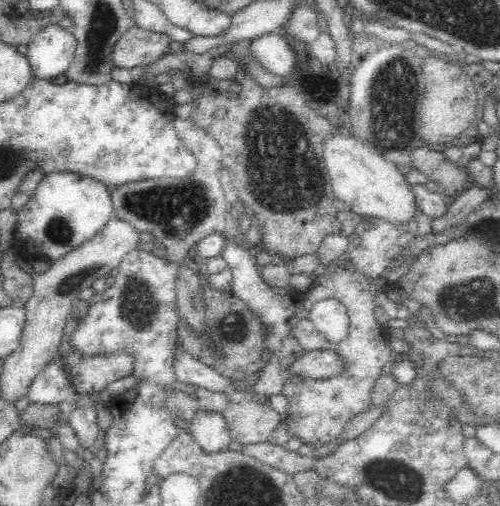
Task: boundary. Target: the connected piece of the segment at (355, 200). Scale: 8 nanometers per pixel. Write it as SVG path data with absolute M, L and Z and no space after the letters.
M336 133L334 139L330 137L324 147L324 161L334 187L334 197L344 209L350 209L362 221L376 217L390 223L392 227L402 227L416 221L414 217L418 211L418 201L408 177L402 175L396 165L386 163L378 151L372 151L352 133Z

